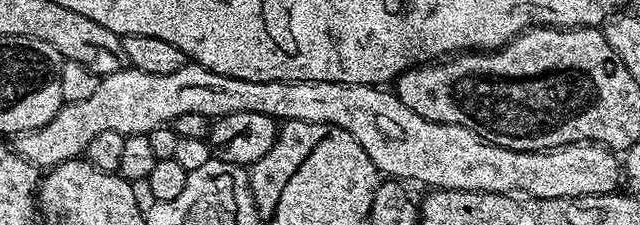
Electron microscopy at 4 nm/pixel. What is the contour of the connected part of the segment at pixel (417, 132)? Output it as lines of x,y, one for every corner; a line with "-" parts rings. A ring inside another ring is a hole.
188,63
184,67
180,67
180,71
172,71
172,75
148,75
139,69
131,69
123,67
115,73
110,73
107,77
103,76
98,82
96,91
88,99
80,99
79,101
71,101
63,104
58,110
58,114
48,122
44,127
34,130
33,133
23,133
17,138
16,148
20,156
28,159
32,164
39,167
53,167
71,161
73,157
82,157
86,152
88,143
92,143
92,139
96,139
96,135
100,135
104,131
116,131
123,135
132,133
145,133
149,135
156,127
173,123
176,118
185,113
199,113
211,119
217,119
224,115
232,115
240,111
252,111
256,115
268,115
282,121
307,121
308,123
324,123
325,125
335,125
344,131
348,131
348,135
352,135
352,139
356,139
356,143
360,143
360,147
364,147
364,151
368,151
368,159
372,159
372,163
376,163
379,174
385,175
390,179
401,179
403,182
411,183
410,181
419,181
422,185
430,185
434,189
459,189
460,191
476,191
477,193
508,193
511,195
525,195
528,197
539,197
540,199
560,199
561,197
587,197
593,193
612,193
619,188
620,182
624,177
624,169
613,152
605,149
603,145
592,145
583,143
580,145
561,145
555,149
545,149
544,151
512,151
504,147
496,147
492,143
488,143
484,139
480,139
480,135
476,135
472,131
468,131
464,127
456,127
455,125
445,125
444,123
432,123
428,119
424,119
421,115
416,115
416,111
411,111
408,107
404,107
404,103
400,103
397,93
387,91
382,87
373,85
353,85
352,83
328,83
327,81
269,81
268,83
256,83
248,79
232,79
228,75
220,75
216,71
206,69
202,65

